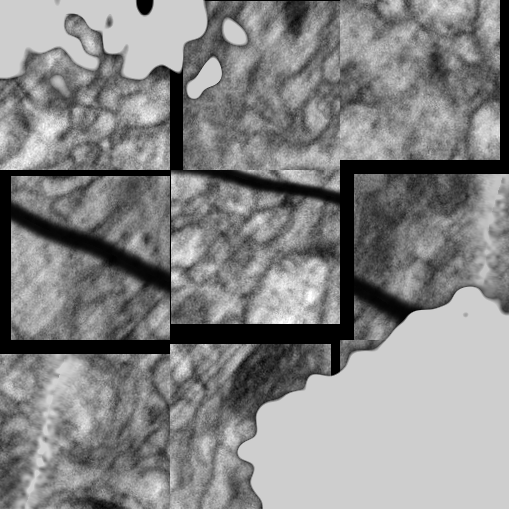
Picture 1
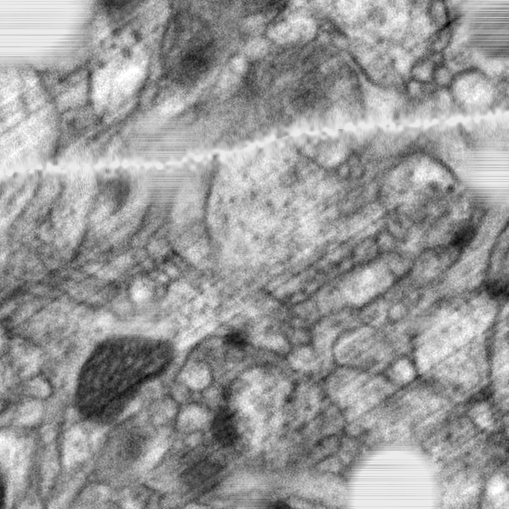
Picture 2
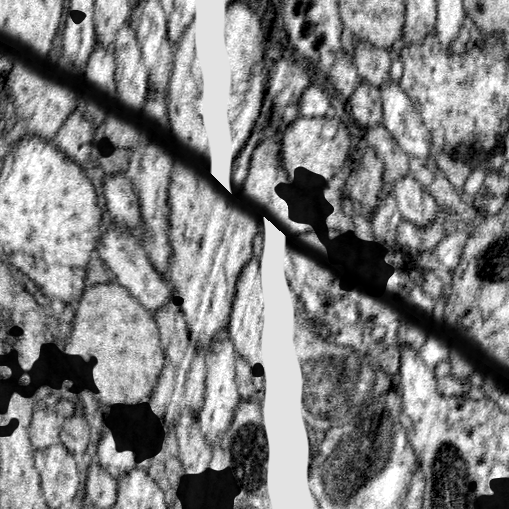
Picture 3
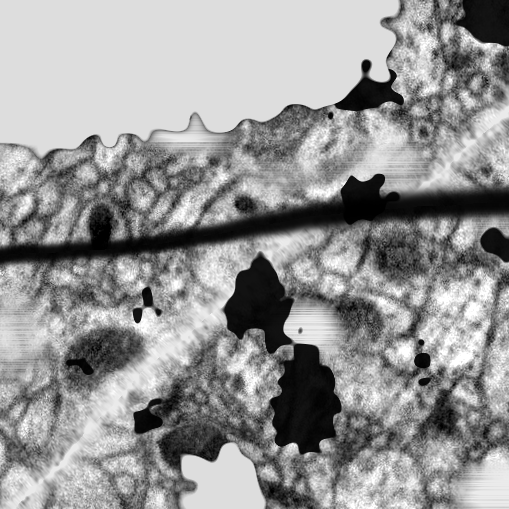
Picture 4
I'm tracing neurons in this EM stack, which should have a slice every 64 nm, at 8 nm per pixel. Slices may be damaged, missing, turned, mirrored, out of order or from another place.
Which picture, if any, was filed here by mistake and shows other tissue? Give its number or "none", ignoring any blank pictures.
3

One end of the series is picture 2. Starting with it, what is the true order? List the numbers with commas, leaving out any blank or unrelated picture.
2, 1, 4

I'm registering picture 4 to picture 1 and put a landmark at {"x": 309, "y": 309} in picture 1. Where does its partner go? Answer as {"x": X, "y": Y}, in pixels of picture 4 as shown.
{"x": 475, "y": 325}

